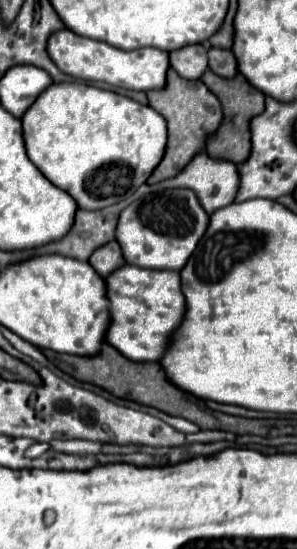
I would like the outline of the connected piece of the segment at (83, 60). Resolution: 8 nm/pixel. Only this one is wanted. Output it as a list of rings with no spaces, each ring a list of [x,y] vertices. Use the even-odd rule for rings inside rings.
[[[66,28],[60,30],[58,34],[50,36],[48,54],[64,74],[70,74],[78,80],[106,82],[106,84],[112,84],[118,88],[140,90],[140,92],[164,90],[166,88],[166,76],[170,70],[168,52],[162,52],[158,48],[140,48],[134,52],[124,52],[124,50],[118,50],[106,42],[76,36],[74,32],[70,32]]]

